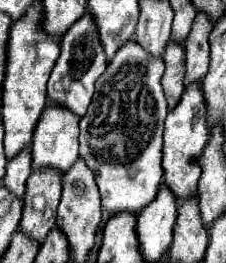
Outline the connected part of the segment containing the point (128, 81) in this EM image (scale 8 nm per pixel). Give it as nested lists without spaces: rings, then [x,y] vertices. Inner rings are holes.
[[[129,41],[125,43],[111,63],[107,65],[107,71],[99,77],[95,83],[95,95],[89,105],[87,115],[79,121],[79,155],[85,159],[85,163],[95,171],[95,183],[101,191],[101,205],[111,213],[133,213],[139,215],[143,207],[147,207],[159,187],[161,187],[161,147],[163,147],[163,123],[167,117],[167,101],[161,89],[161,75],[163,75],[163,61],[151,59],[137,43]]]

